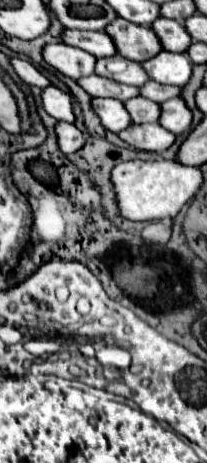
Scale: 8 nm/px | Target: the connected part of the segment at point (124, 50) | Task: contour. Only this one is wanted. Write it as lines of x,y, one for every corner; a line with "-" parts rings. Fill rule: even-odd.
119,17
109,23
109,27
105,27
105,33
111,35
119,55
137,63
143,63
145,59
155,57
159,51
163,51
157,35
149,27
129,23

